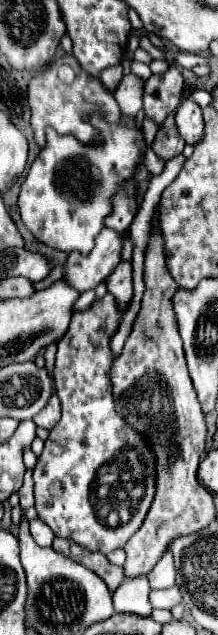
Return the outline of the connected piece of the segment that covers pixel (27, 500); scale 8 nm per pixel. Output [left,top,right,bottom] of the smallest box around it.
[18,469,34,511]

